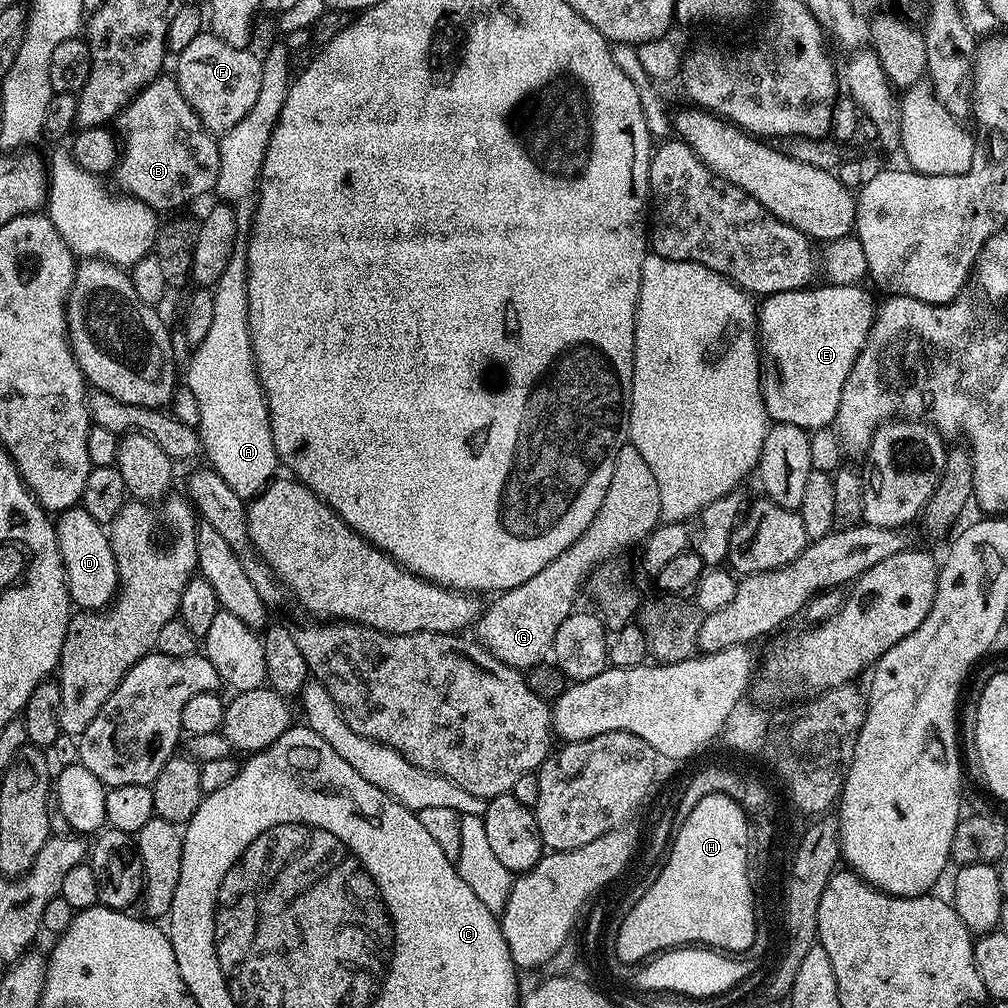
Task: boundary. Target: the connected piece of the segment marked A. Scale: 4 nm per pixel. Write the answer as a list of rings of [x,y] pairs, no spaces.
[[[225,270],[222,284],[228,288],[224,296],[216,292],[214,322],[200,344],[195,345],[192,361],[188,364],[188,388],[196,399],[196,412],[200,415],[198,431],[203,451],[211,467],[224,479],[226,486],[234,490],[245,502],[260,495],[277,475],[278,457],[268,413],[268,400],[258,378],[256,359],[248,325],[248,272]]]

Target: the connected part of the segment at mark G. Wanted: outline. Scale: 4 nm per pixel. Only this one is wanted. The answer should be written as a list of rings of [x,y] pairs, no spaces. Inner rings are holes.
[[[626,442],[622,450],[618,450],[614,474],[610,478],[610,486],[606,486],[606,498],[602,498],[602,506],[598,506],[598,514],[594,514],[591,526],[566,550],[562,550],[550,566],[538,570],[534,578],[522,582],[522,586],[511,588],[509,592],[499,593],[493,599],[496,601],[481,611],[474,624],[475,635],[487,652],[511,668],[527,670],[535,664],[545,663],[552,650],[554,634],[558,634],[558,626],[572,615],[572,603],[580,588],[582,592],[588,577],[607,560],[619,557],[619,552],[637,543],[636,548],[660,523],[658,481],[654,478],[654,470],[646,466],[646,458],[638,454],[636,447]]]

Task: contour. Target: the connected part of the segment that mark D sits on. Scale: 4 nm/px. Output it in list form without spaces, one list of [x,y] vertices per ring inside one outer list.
[[[83,506],[67,508],[54,520],[59,550],[68,579],[68,593],[77,609],[99,612],[116,599],[120,575],[114,558],[112,541],[105,525],[100,524]]]

